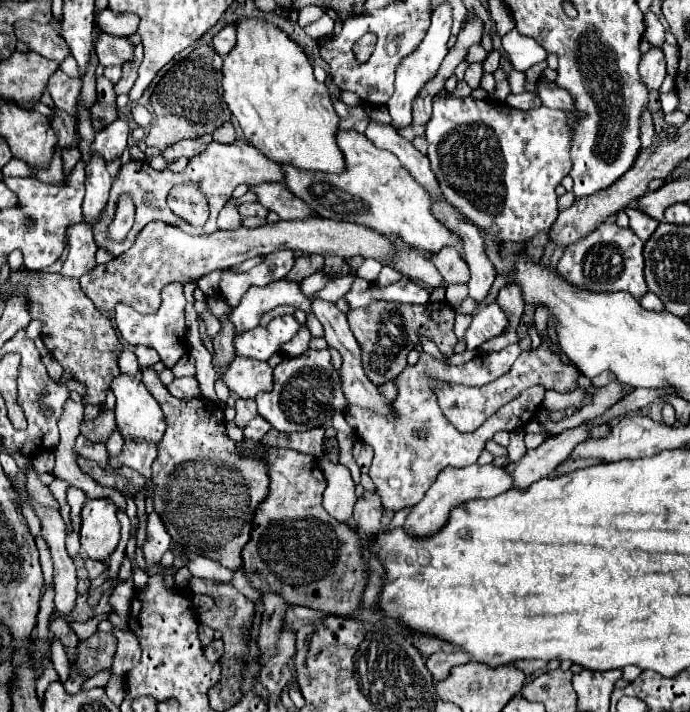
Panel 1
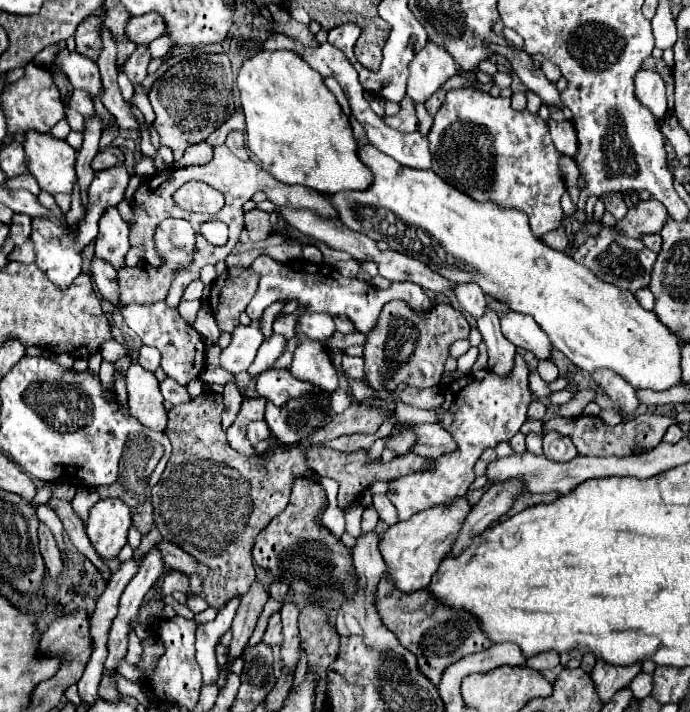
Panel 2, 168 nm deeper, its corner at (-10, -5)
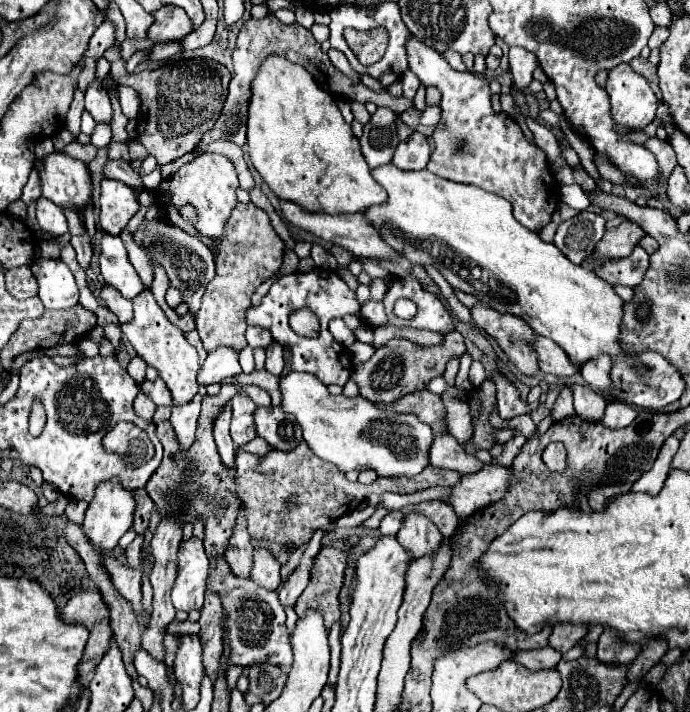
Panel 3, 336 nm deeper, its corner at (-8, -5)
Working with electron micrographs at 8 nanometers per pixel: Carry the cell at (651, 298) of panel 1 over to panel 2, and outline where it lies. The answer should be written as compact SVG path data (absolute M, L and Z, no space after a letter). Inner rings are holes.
M648 288L634 292L634 296L636 296L636 300L640 302L640 306L642 306L644 310L654 310L654 294L652 294Z

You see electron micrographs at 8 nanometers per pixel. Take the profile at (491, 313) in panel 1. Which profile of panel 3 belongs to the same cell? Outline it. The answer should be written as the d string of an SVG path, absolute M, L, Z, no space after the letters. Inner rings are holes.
M538 336L534 350L538 354L538 366L546 374L554 374L558 378L570 378L576 372L580 372L580 366L574 364L556 342L552 342L544 336Z

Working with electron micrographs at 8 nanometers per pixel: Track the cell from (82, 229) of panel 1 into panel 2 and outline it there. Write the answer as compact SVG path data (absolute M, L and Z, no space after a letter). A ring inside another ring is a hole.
M94 256L92 262L90 262L90 268L92 268L92 280L94 284L98 286L100 294L112 302L116 306L116 298L118 298L118 290L116 290L116 270L114 266L110 266L110 262Z

